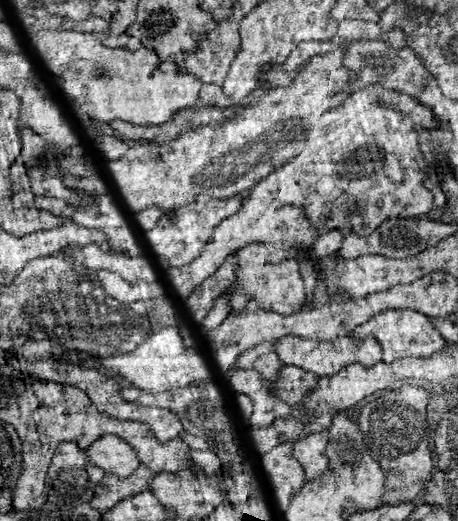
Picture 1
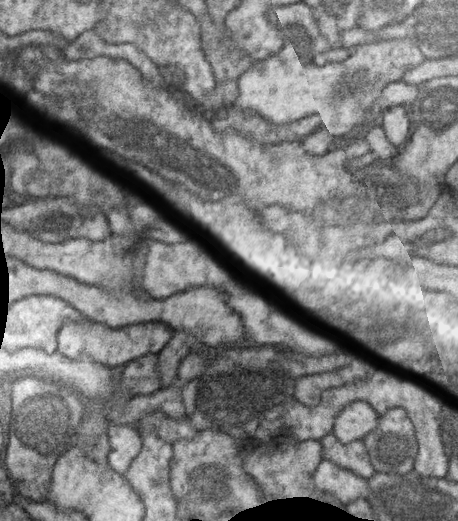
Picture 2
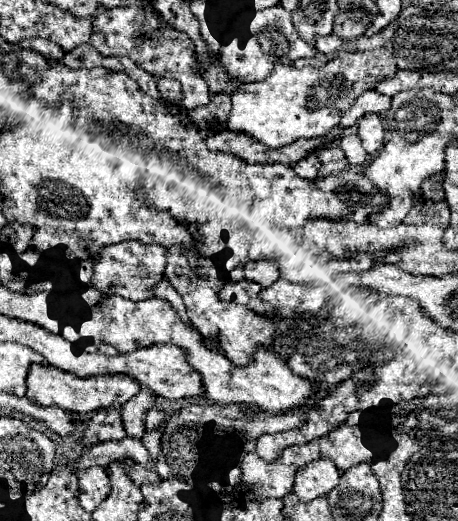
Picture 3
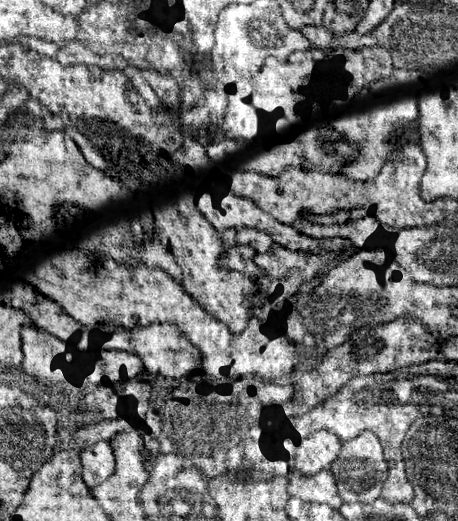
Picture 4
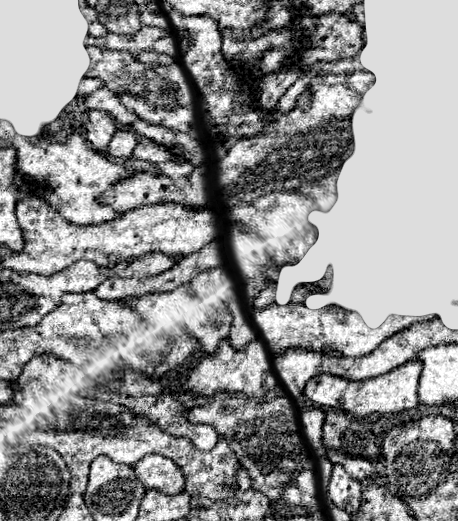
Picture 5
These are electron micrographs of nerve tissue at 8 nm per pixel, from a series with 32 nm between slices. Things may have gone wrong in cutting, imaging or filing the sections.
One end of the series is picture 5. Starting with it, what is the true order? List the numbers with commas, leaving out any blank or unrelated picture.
5, 4, 3, 2, 1

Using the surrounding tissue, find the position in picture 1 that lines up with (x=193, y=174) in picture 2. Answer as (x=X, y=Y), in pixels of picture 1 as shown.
(x=240, y=172)

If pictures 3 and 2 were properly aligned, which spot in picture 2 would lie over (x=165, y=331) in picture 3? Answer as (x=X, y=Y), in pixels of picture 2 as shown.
(x=202, y=271)

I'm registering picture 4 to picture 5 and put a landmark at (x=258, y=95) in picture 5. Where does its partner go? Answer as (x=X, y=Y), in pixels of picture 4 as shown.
(x=178, y=91)

